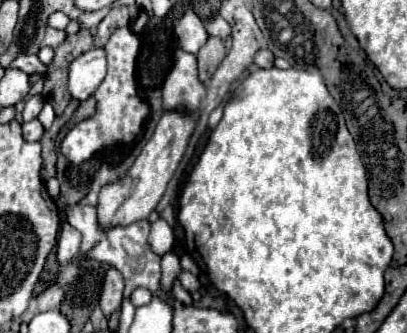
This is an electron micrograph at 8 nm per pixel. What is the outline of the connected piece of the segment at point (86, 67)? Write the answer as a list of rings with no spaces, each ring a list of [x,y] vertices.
[[[93,47],[79,55],[69,65],[69,93],[71,97],[85,101],[95,93],[99,83],[105,79],[107,59],[103,47]]]

